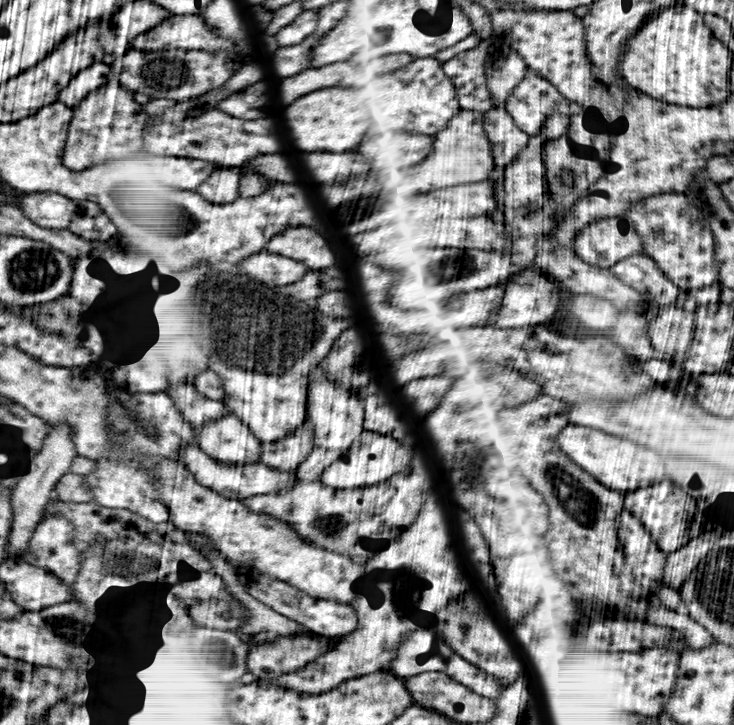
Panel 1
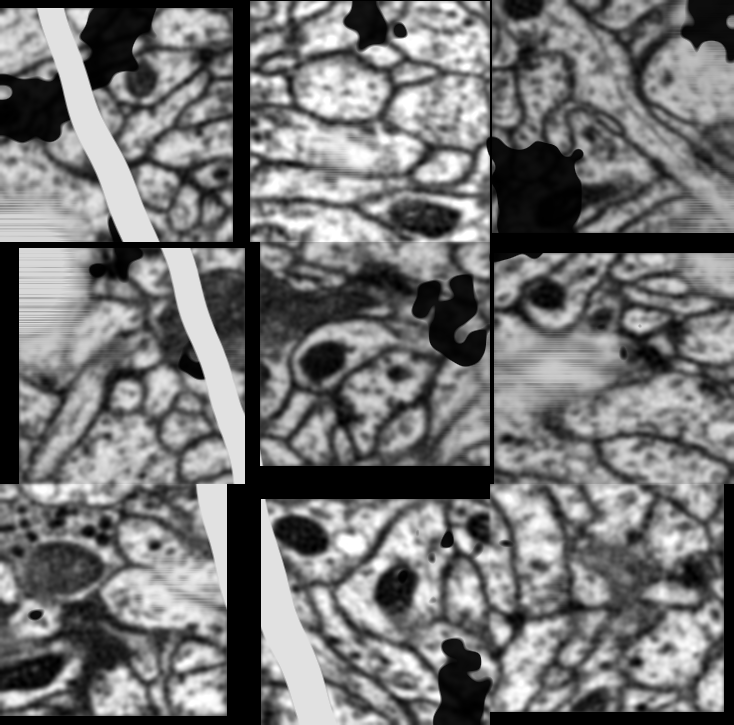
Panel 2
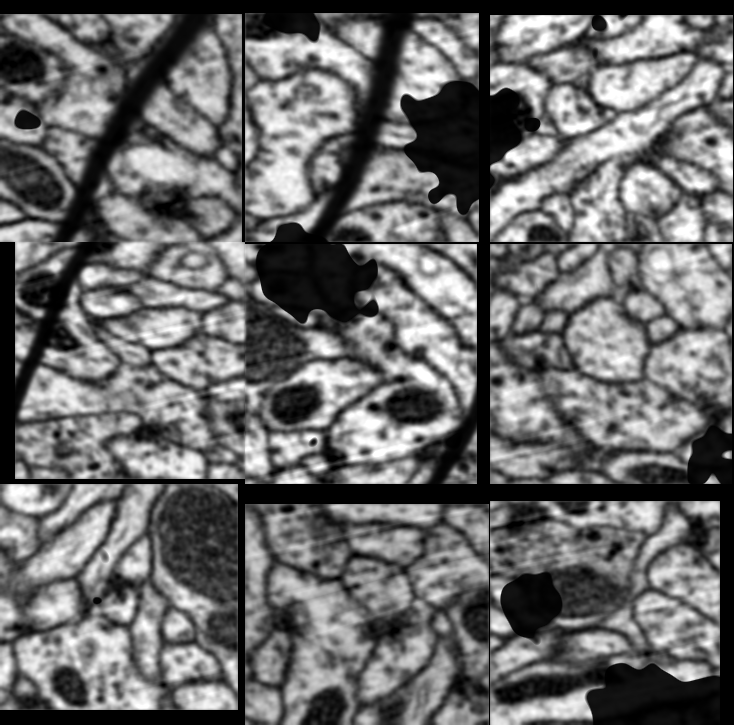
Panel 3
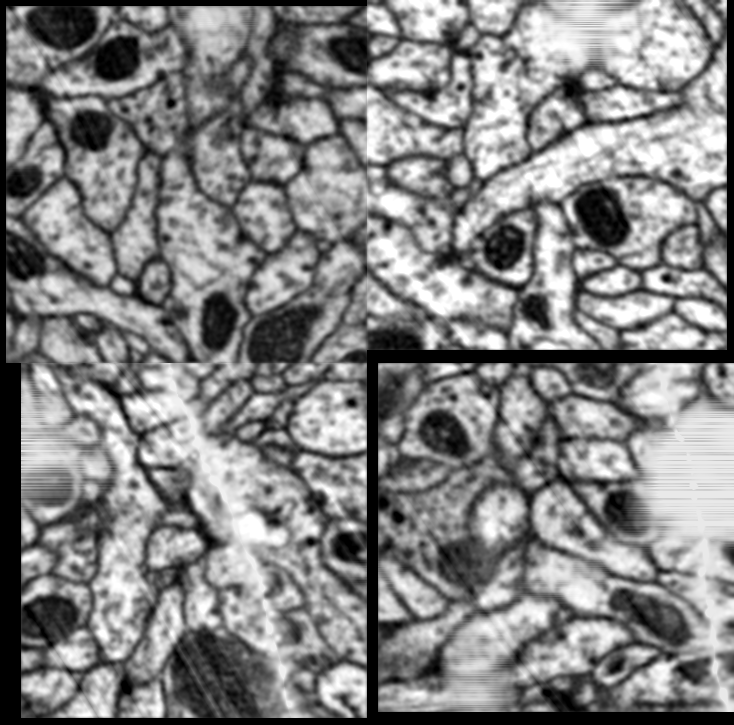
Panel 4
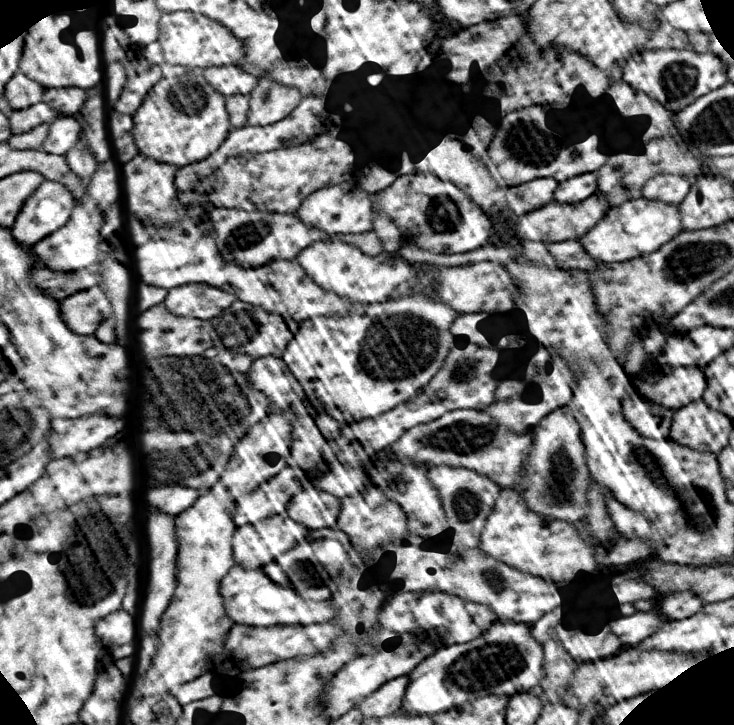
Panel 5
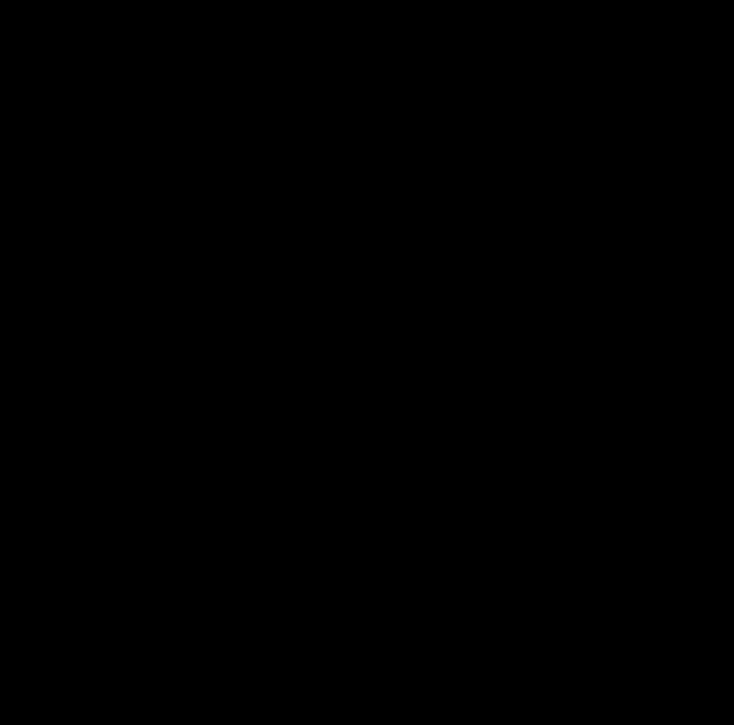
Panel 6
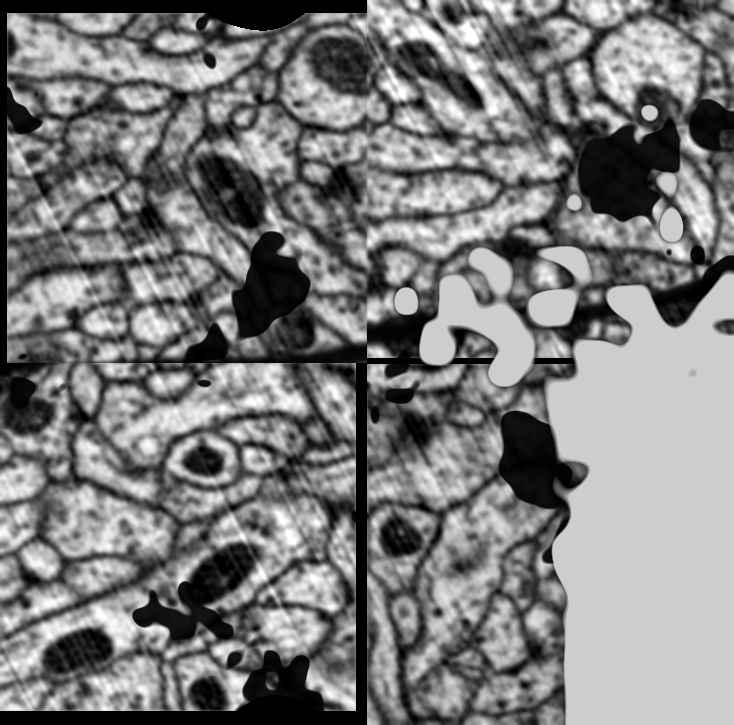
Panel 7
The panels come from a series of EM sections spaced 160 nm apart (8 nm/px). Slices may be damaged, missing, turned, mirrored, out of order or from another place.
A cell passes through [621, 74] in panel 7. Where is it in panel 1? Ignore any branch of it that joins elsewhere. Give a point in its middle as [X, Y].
[672, 56]

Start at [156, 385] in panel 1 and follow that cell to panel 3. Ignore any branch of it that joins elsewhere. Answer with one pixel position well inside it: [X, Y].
[120, 604]

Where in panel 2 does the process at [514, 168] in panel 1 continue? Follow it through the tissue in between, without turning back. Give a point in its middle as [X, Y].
[604, 168]

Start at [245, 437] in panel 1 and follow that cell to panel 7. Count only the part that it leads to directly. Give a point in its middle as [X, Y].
[205, 458]

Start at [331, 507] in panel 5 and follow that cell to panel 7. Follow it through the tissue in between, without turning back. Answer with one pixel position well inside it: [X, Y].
[255, 459]

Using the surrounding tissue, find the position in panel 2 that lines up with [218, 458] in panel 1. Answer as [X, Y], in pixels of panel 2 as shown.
[198, 458]

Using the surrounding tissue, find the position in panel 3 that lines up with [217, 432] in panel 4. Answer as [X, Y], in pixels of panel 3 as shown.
[690, 95]

